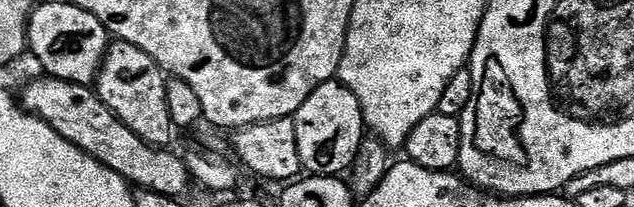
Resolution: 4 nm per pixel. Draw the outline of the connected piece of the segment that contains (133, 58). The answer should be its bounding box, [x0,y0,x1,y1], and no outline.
[97,41,173,149]

